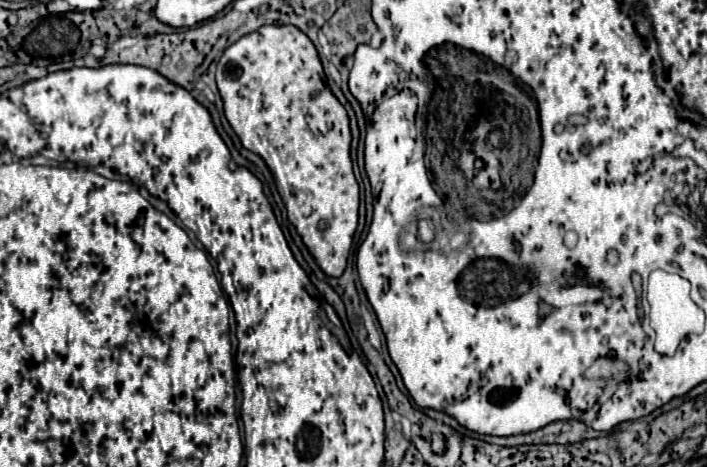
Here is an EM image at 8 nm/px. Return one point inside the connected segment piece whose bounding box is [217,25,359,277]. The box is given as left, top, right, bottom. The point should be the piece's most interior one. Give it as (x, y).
(272, 84)

